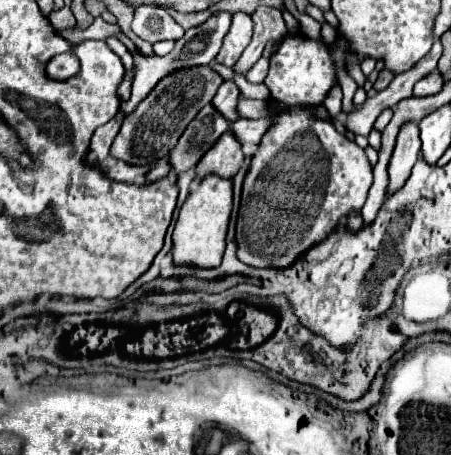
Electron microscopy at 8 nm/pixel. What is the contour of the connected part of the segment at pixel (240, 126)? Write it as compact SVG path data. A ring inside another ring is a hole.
M263 117L263 119L237 119L231 125L235 125L235 135L239 135L241 149L245 157L247 157L252 156L255 150L258 149L263 135L271 127L271 117Z

